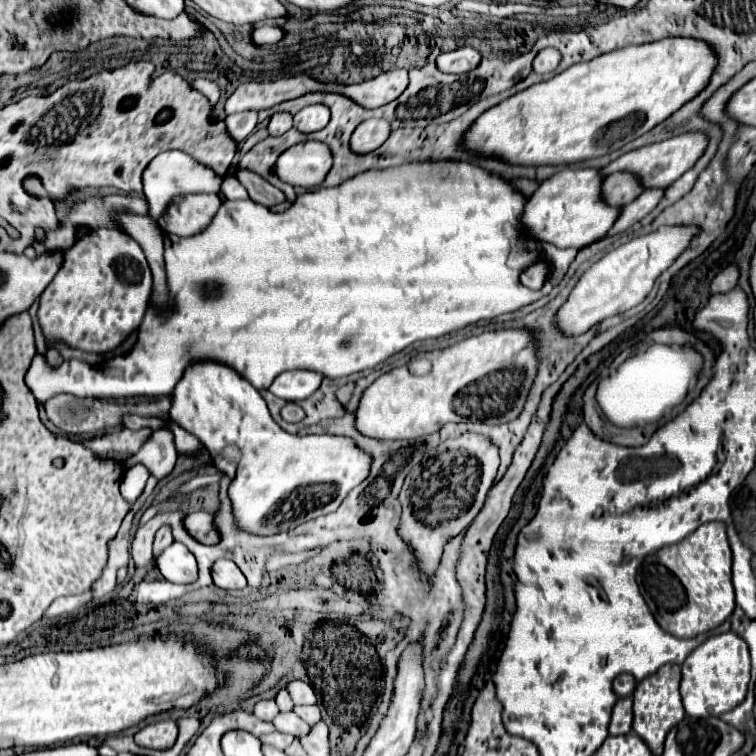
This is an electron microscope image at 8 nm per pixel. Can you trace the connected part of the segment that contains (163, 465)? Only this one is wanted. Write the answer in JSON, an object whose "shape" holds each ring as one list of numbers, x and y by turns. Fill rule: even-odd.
{"shape":[[167,430,153,432,151,438,141,446,141,450,126,460,122,461,124,471,137,463,145,464,151,476,165,478,171,474,177,460,177,452,173,446,173,436]]}

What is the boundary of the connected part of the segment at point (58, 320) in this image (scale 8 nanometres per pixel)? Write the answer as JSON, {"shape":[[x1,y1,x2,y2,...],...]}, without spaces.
{"shape":[[115,228,91,230,85,238,77,240,65,252,61,270,41,294,39,322,43,328,45,340,47,342,59,340,71,348,79,348,83,352,93,352,93,354,111,352,125,340,125,336,137,330,145,314,145,306,149,304,151,292,153,292,151,270,141,246,133,238,129,238,127,234,121,234,121,230,115,230]]}

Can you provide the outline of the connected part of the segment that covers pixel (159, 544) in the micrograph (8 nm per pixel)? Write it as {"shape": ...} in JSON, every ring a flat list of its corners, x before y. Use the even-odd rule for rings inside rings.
{"shape":[[161,526,157,530,157,536,155,536,155,544,153,544,153,554,161,554,161,550,165,550,169,544,173,542,173,534,171,534,171,528,169,526]]}

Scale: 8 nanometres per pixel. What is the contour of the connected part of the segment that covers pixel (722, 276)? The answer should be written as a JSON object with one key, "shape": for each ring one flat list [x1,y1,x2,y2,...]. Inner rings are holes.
{"shape":[[727,266,723,268,713,280,711,280,711,294,719,294,719,292,729,292,737,286,737,278,739,278,739,270,737,266]]}

